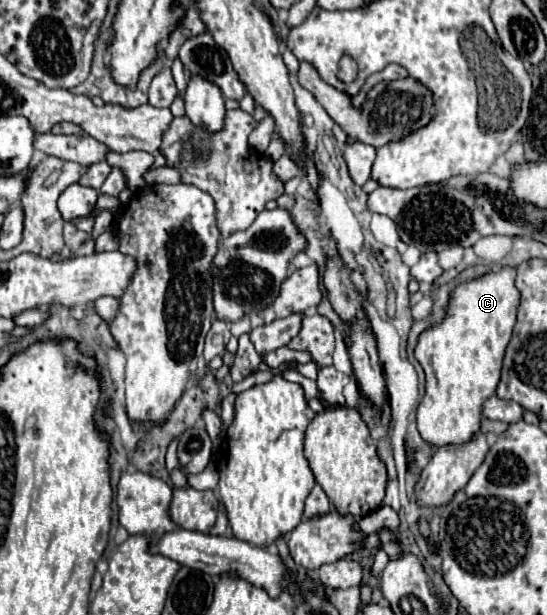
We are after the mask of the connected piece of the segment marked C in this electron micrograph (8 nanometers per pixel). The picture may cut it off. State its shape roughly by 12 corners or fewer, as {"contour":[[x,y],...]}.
{"contour":[[514,268],[460,284],[420,334],[418,432],[480,432],[520,292]]}

